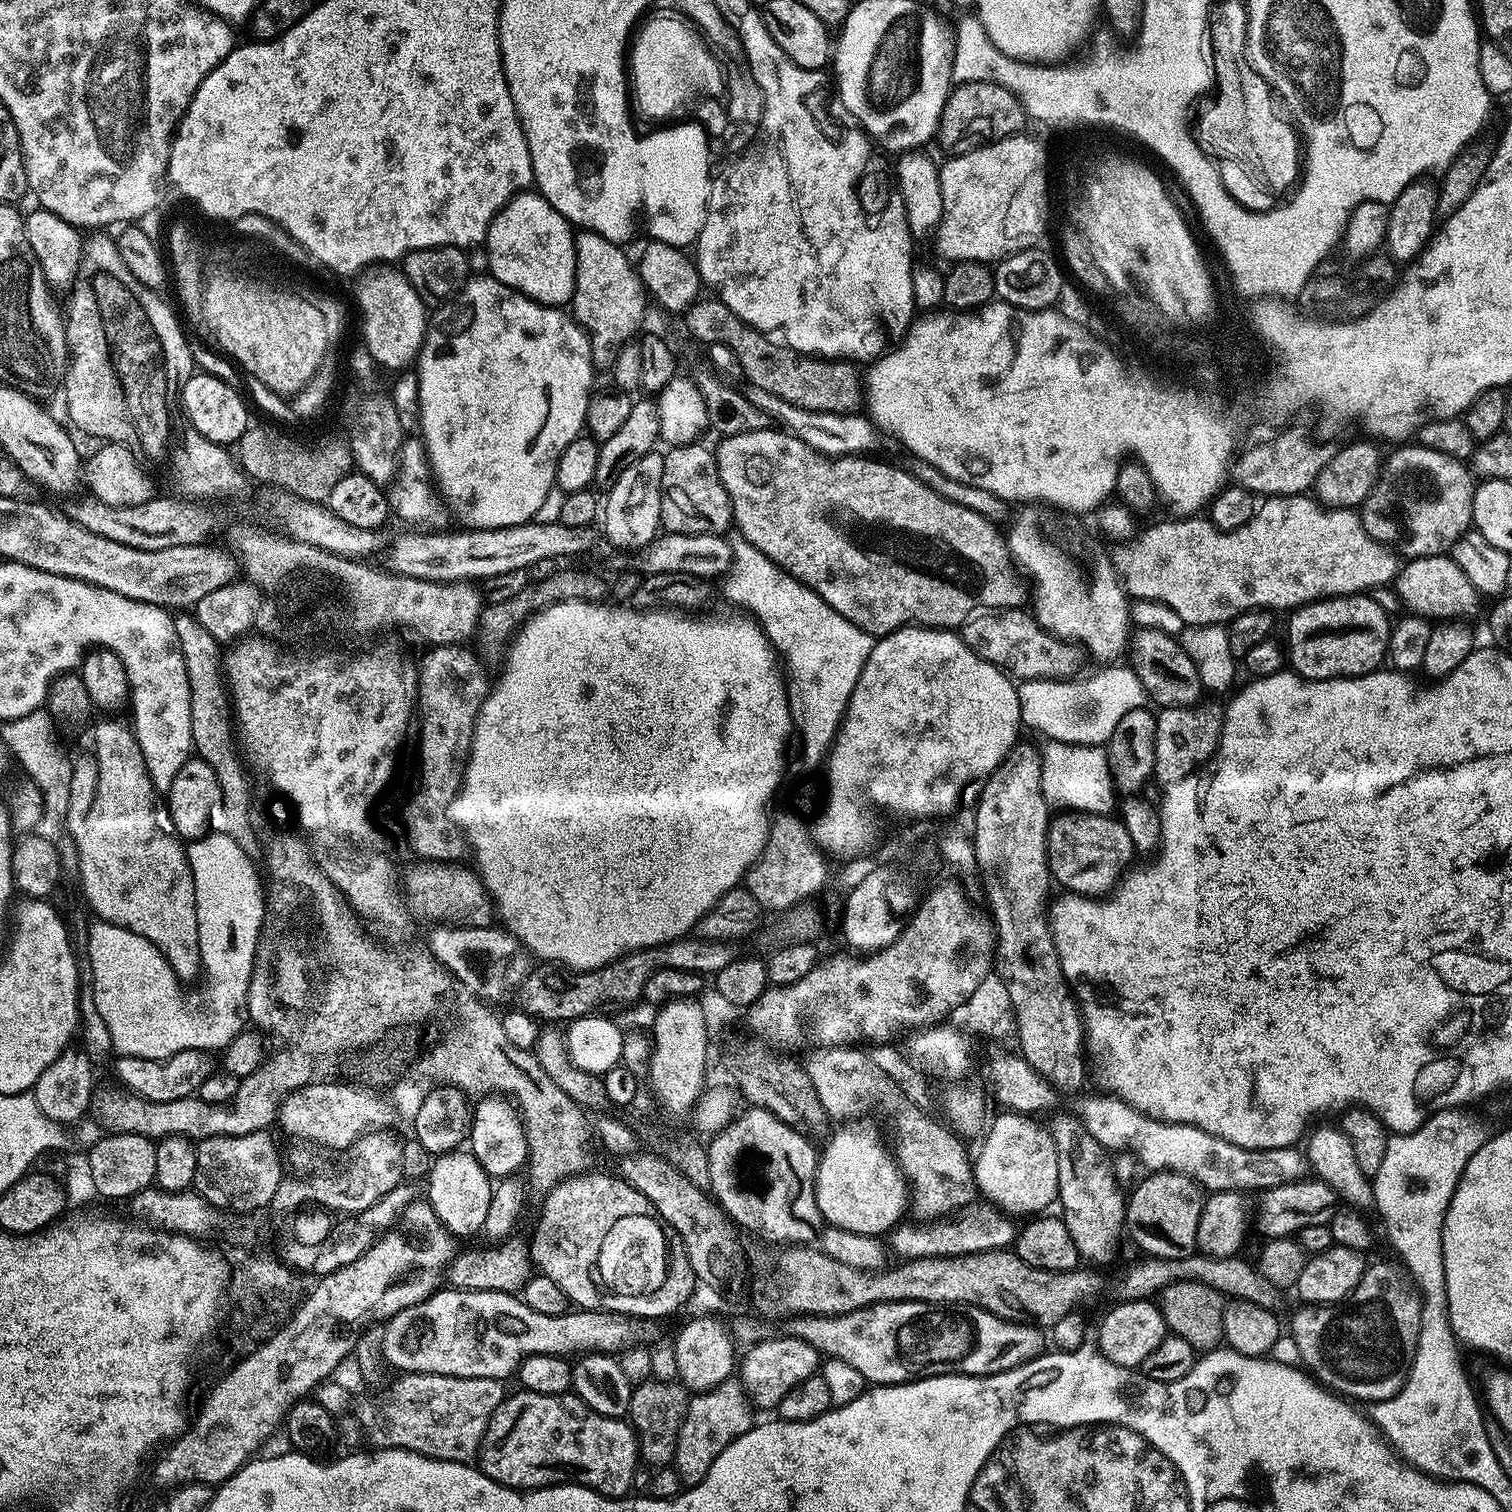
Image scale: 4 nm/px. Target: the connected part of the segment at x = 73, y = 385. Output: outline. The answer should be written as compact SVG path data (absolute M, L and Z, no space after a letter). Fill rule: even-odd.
M77 277L69 287L69 294L64 301L64 329L69 351L74 352L69 361L69 370L62 385L63 395L66 394L68 412L71 422L82 432L107 443L124 444L132 453L139 455L140 443L137 432L127 415L124 406L124 393L119 380L112 368L114 354L108 348L103 333L100 310L93 293L88 292L88 284ZM91 334L90 351L82 350L76 353L78 341Z

